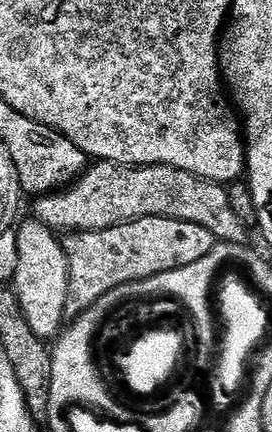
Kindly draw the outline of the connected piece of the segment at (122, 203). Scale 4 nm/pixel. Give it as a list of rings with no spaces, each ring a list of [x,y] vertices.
[[[103,160],[86,167],[80,178],[64,190],[36,197],[34,204],[37,205],[34,206],[32,215],[58,234],[107,230],[111,226],[119,226],[139,218],[171,218],[179,222],[195,222],[203,226],[203,230],[211,230],[213,239],[217,242],[244,244],[247,240],[246,224],[241,221],[239,214],[235,214],[235,210],[231,210],[228,187],[204,180],[195,174],[187,174],[187,170],[175,170],[175,166],[148,164],[139,168],[136,164],[112,164],[109,160]]]

